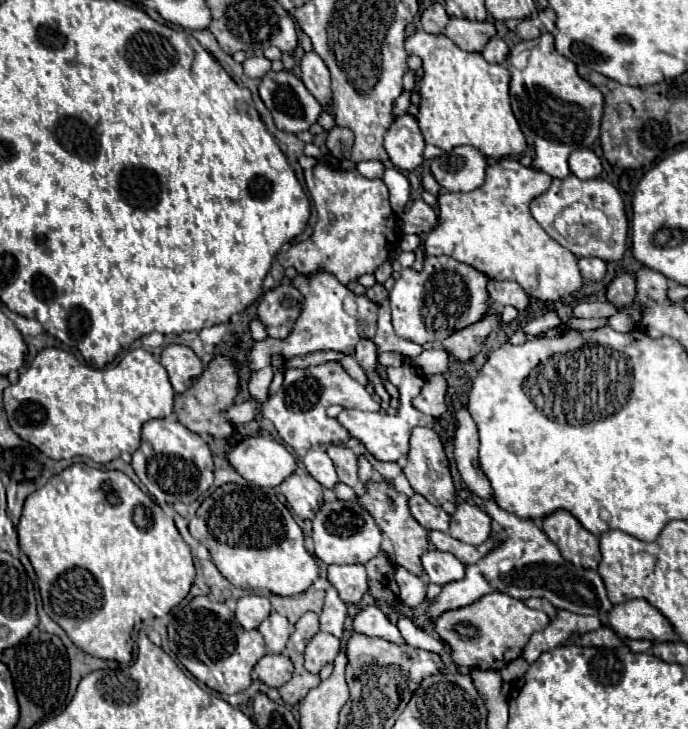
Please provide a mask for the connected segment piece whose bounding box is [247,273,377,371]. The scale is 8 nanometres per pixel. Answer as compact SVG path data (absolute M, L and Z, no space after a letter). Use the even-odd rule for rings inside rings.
M319 273L313 277L303 277L297 275L291 281L305 297L305 307L299 315L299 319L295 321L293 331L289 333L289 337L285 339L273 339L273 337L265 337L263 341L253 341L249 351L247 351L247 365L253 371L259 371L263 367L271 365L271 357L273 355L281 355L283 359L293 359L293 357L301 357L313 351L321 351L321 349L335 349L341 351L345 355L351 355L355 351L355 345L359 341L359 337L375 337L375 327L377 327L377 305L371 303L365 295L359 297L355 295L349 287L341 285L333 275L329 273ZM351 297L351 301L357 305L353 313L345 311L345 299Z

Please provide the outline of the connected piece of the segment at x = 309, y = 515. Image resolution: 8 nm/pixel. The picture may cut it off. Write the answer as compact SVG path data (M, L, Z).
M309 473L289 475L279 491L285 495L291 511L301 519L313 519L323 505L323 487Z

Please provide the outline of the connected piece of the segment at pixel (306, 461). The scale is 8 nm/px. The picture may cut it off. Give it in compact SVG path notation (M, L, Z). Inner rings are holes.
M313 447L305 453L303 457L303 465L307 467L307 471L327 489L333 491L335 485L339 483L337 479L337 471L333 467L333 461L329 459L327 451L323 451L321 447Z

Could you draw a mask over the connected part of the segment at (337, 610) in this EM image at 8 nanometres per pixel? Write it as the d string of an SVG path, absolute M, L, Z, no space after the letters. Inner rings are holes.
M333 587L327 589L327 597L325 597L325 607L323 613L319 615L319 623L321 623L321 631L331 633L335 637L343 637L343 625L347 619L347 605L339 599L337 591Z

